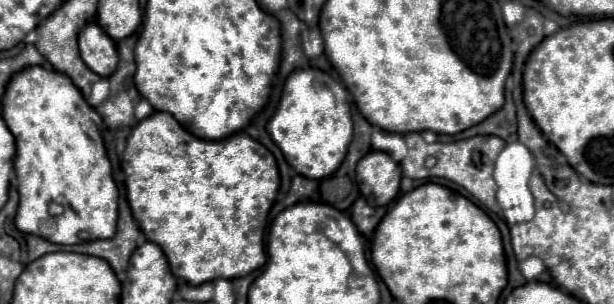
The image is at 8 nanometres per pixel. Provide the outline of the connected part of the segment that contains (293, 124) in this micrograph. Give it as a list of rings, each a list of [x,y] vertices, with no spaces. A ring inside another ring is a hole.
[[[297,69],[283,85],[281,101],[275,115],[267,123],[267,131],[281,149],[285,161],[299,175],[309,179],[325,179],[337,171],[353,139],[347,91],[319,69]]]

